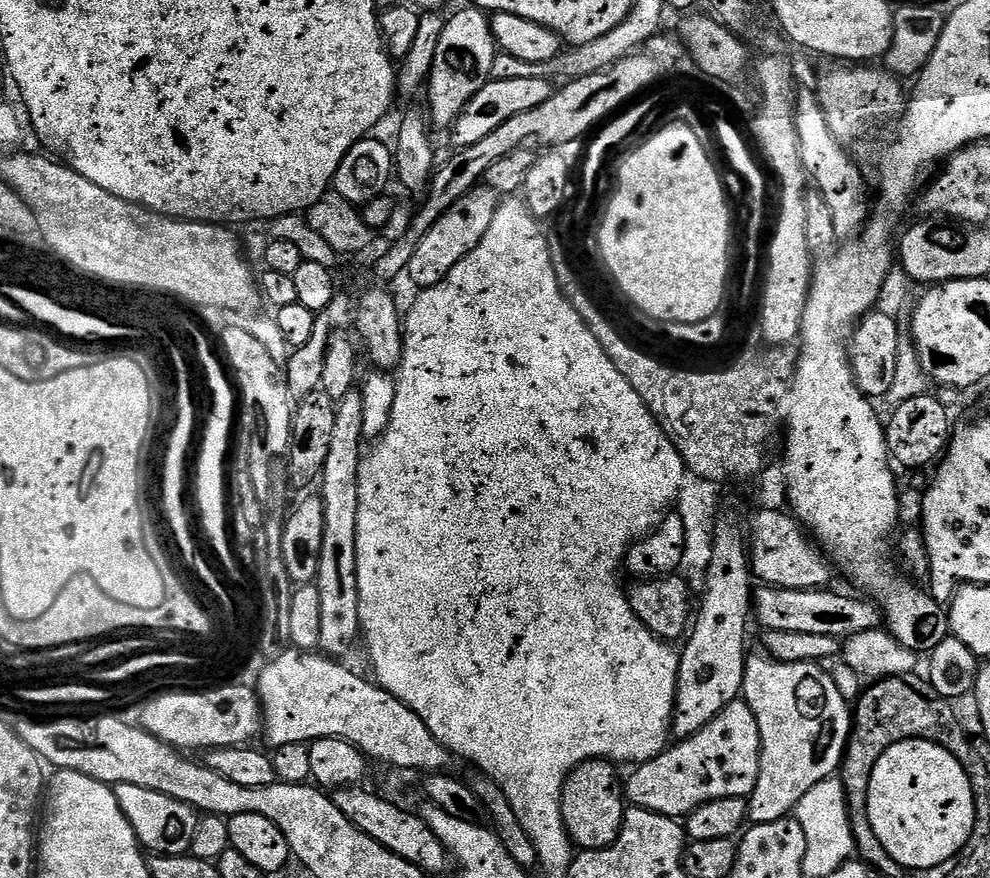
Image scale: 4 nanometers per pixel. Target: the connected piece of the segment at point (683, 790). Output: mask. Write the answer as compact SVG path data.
M743 699L730 702L698 734L673 743L659 756L647 760L626 780L629 805L663 816L686 818L698 806L718 798L749 797L760 773L758 722Z

